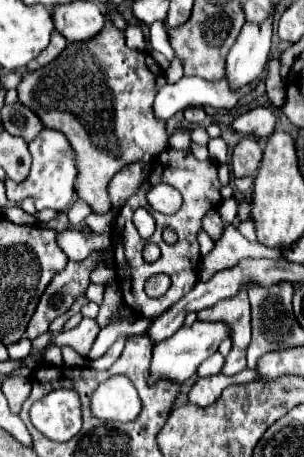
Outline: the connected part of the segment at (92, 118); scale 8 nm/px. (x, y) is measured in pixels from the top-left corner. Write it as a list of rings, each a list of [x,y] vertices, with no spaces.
[[[106,16],[102,32],[98,32],[94,40],[68,42],[64,52],[54,62],[34,72],[24,72],[22,82],[18,86],[18,98],[22,104],[32,108],[40,116],[46,128],[54,128],[66,134],[78,160],[76,192],[93,212],[105,214],[112,206],[108,196],[108,184],[112,176],[126,164],[152,162],[158,152],[166,150],[168,146],[166,124],[154,118],[152,114],[154,96],[164,84],[164,70],[154,62],[154,58],[148,52],[130,50],[124,42],[124,32],[120,32]]]

